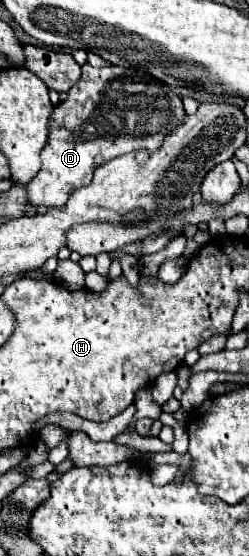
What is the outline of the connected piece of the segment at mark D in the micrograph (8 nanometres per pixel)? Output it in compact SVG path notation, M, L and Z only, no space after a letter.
M83 64L81 72L67 100L59 102L53 110L51 134L41 152L41 170L25 184L33 206L65 206L69 194L89 184L93 170L117 154L137 152L139 162L147 160L185 116L181 98L171 86L141 70L115 64L105 68Z

